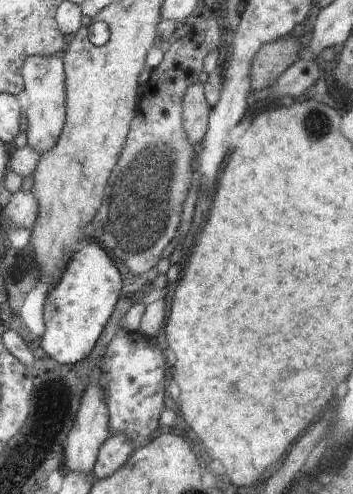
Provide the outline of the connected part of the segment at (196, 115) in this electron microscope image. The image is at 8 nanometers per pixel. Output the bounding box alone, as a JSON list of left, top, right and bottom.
[182,81,211,145]

